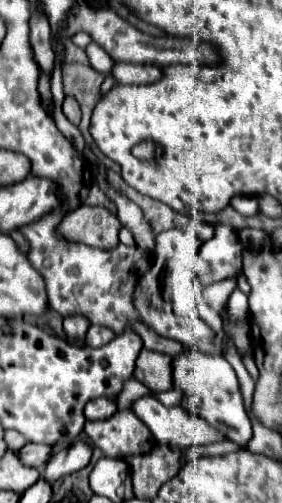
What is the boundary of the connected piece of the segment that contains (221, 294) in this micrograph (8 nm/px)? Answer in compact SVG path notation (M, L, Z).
M233 276L233 278L227 278L227 280L223 280L223 282L215 282L215 284L211 284L211 286L207 288L211 306L219 312L219 306L223 306L223 304L227 302L229 294L231 294L235 288L237 288L237 278L235 278L235 276Z

